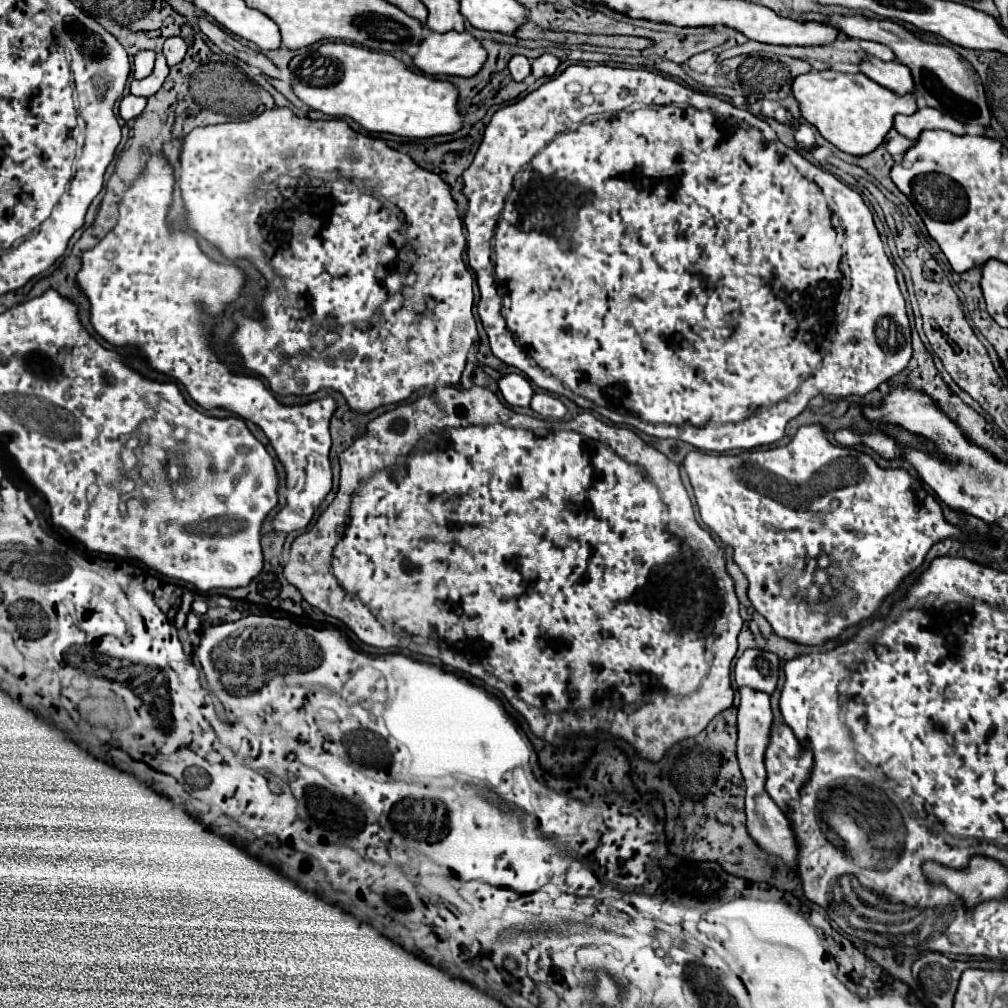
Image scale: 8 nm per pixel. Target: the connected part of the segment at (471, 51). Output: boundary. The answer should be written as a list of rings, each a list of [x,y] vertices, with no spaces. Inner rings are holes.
[[[429,33],[413,55],[413,65],[427,75],[475,75],[487,51],[469,33]]]

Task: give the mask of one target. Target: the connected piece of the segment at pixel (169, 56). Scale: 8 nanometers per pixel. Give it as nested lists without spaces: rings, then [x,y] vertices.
[[[169,37],[163,45],[163,55],[165,55],[169,67],[181,63],[185,53],[187,53],[187,43],[181,37]]]

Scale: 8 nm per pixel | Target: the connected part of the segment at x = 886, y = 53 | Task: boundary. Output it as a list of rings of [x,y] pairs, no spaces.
[[[859,41],[859,47],[861,47],[867,55],[877,57],[877,59],[881,59],[881,61],[891,61],[891,59],[895,57],[889,47],[885,47],[885,45],[881,45],[881,43],[875,43],[875,41]]]

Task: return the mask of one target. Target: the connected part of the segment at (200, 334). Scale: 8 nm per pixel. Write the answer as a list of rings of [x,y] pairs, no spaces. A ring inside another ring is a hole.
[[[155,153],[149,159],[143,177],[125,191],[123,201],[119,205],[119,221],[115,229],[111,229],[101,239],[99,245],[83,253],[83,265],[81,265],[81,271],[77,273],[77,283],[79,287],[83,287],[83,291],[91,301],[91,323],[95,331],[113,345],[139,347],[139,351],[145,355],[145,359],[153,369],[169,375],[175,381],[181,381],[187,387],[193,401],[197,401],[203,409],[225,407],[237,413],[239,417],[257,423],[269,437],[287,473],[287,507],[275,515],[273,525],[277,531],[285,531],[285,533],[303,531],[333,487],[333,471],[329,461],[329,449],[331,449],[329,419],[331,419],[331,413],[335,411],[335,401],[331,397],[325,397],[305,405],[281,405],[271,395],[271,391],[263,385],[263,381],[251,375],[241,375],[231,371],[209,349],[207,337],[205,337],[209,329],[209,313],[215,315],[226,305],[235,302],[242,295],[246,277],[243,269],[237,265],[231,265],[231,263],[217,265],[215,261],[211,261],[200,249],[195,237],[185,233],[171,233],[169,221],[167,221],[167,207],[171,205],[173,183],[175,179],[173,179],[171,165],[165,161],[161,153]],[[197,303],[203,305],[205,311],[199,311]]]

